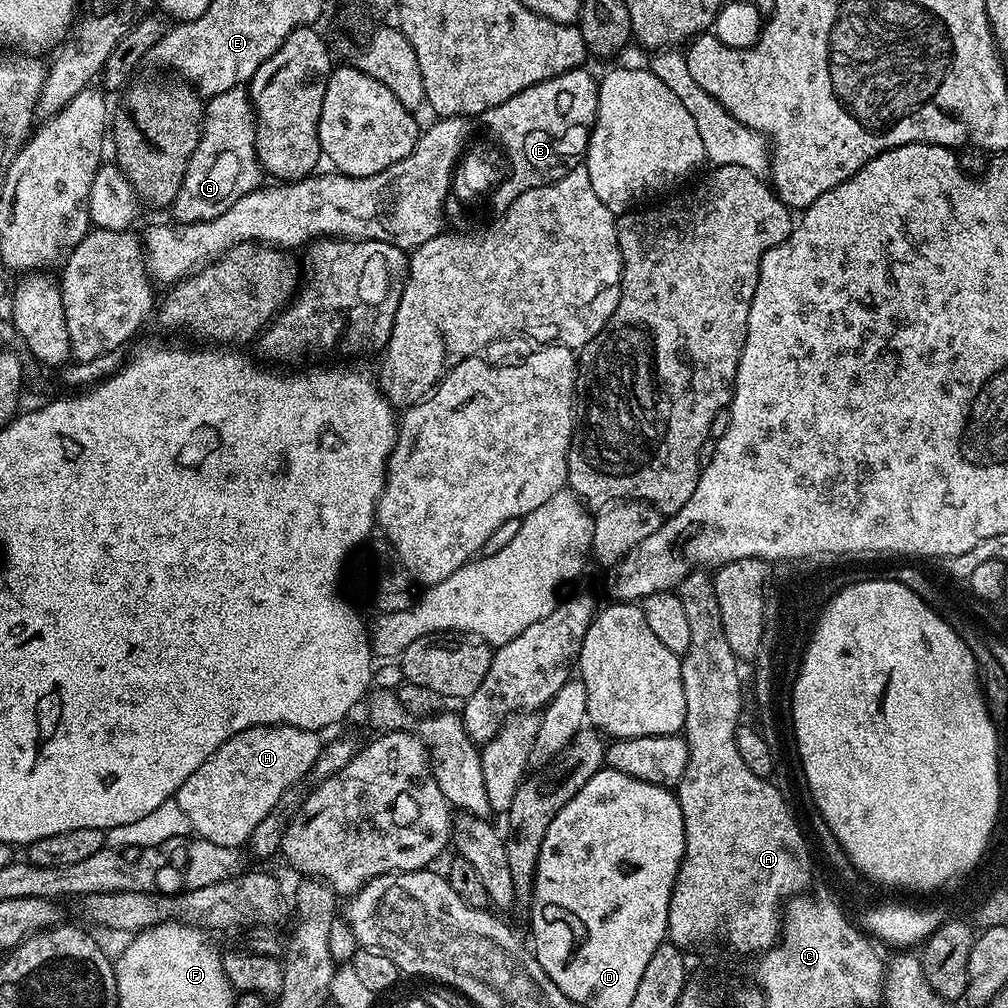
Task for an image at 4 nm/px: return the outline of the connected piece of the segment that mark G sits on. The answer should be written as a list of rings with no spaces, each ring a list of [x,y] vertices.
[[[247,87],[231,88],[207,101],[204,110],[204,129],[198,146],[190,158],[190,166],[186,166],[186,178],[177,192],[176,200],[170,205],[170,212],[176,215],[173,217],[181,224],[213,220],[226,214],[226,210],[230,210],[230,206],[234,206],[234,202],[238,202],[238,198],[257,191],[262,184],[260,176],[262,177],[262,169],[260,156],[256,153],[254,101]]]

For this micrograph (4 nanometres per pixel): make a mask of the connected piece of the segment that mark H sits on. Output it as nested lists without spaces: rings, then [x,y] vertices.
[[[289,724],[254,726],[234,734],[176,791],[175,801],[186,814],[189,829],[223,848],[247,845],[258,822],[276,811],[278,798],[311,773],[322,747],[321,733]]]

